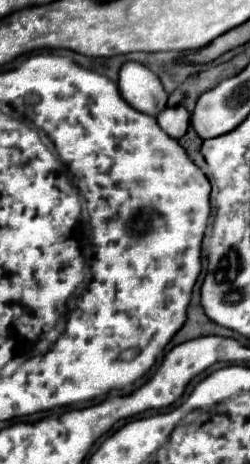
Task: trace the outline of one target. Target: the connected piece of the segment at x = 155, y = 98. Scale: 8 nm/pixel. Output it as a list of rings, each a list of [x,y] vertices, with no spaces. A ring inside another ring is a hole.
[[[128,61],[120,69],[120,95],[138,111],[156,117],[166,107],[166,91],[160,79],[144,65]]]

